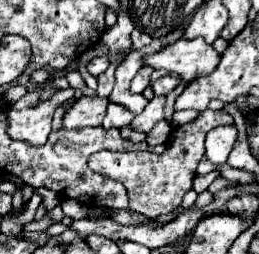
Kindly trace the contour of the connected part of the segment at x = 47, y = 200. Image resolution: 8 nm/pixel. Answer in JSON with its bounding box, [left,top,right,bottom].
[34,187,62,212]

